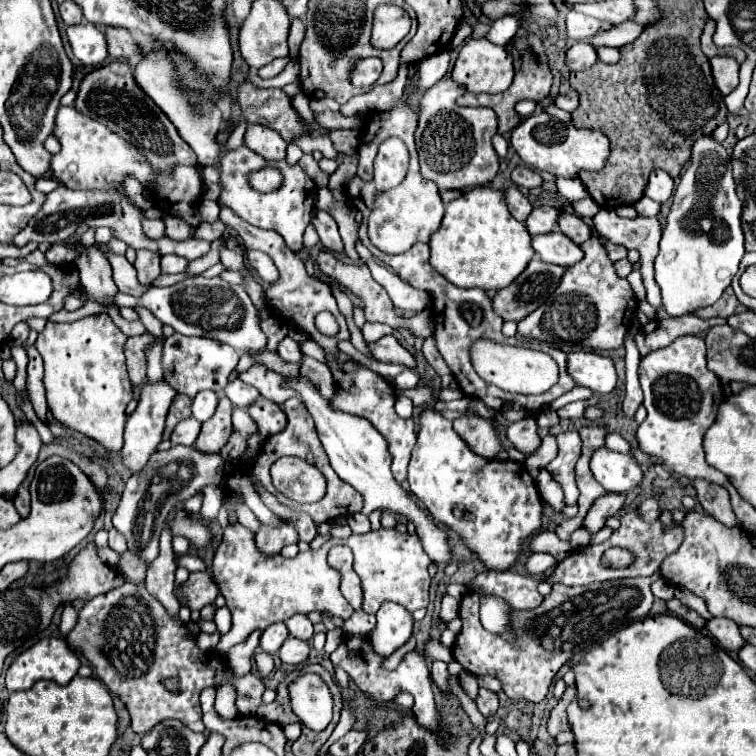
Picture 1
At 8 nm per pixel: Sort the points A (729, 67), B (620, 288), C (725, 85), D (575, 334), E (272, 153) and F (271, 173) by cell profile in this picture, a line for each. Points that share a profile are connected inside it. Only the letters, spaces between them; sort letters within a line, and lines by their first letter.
A C
B D
E
F

